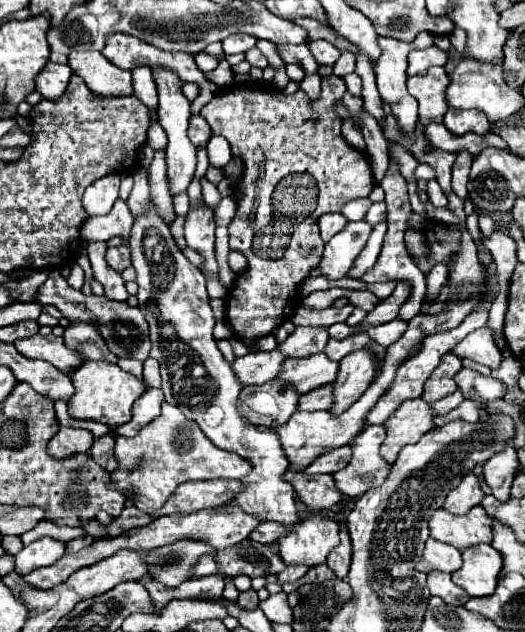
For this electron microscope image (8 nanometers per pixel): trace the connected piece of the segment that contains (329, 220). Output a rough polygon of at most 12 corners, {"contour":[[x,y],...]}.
{"contour":[[324,214],[318,220],[320,236],[328,242],[346,226],[342,214]]}

